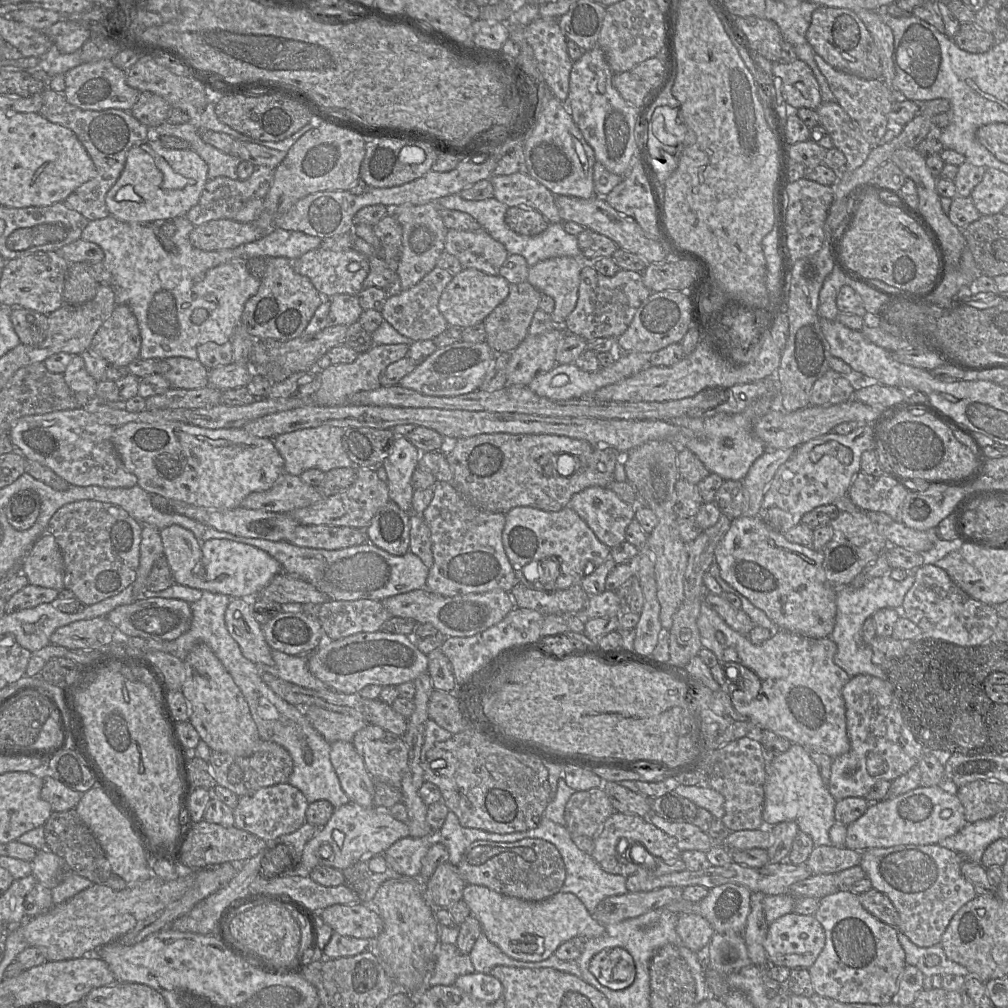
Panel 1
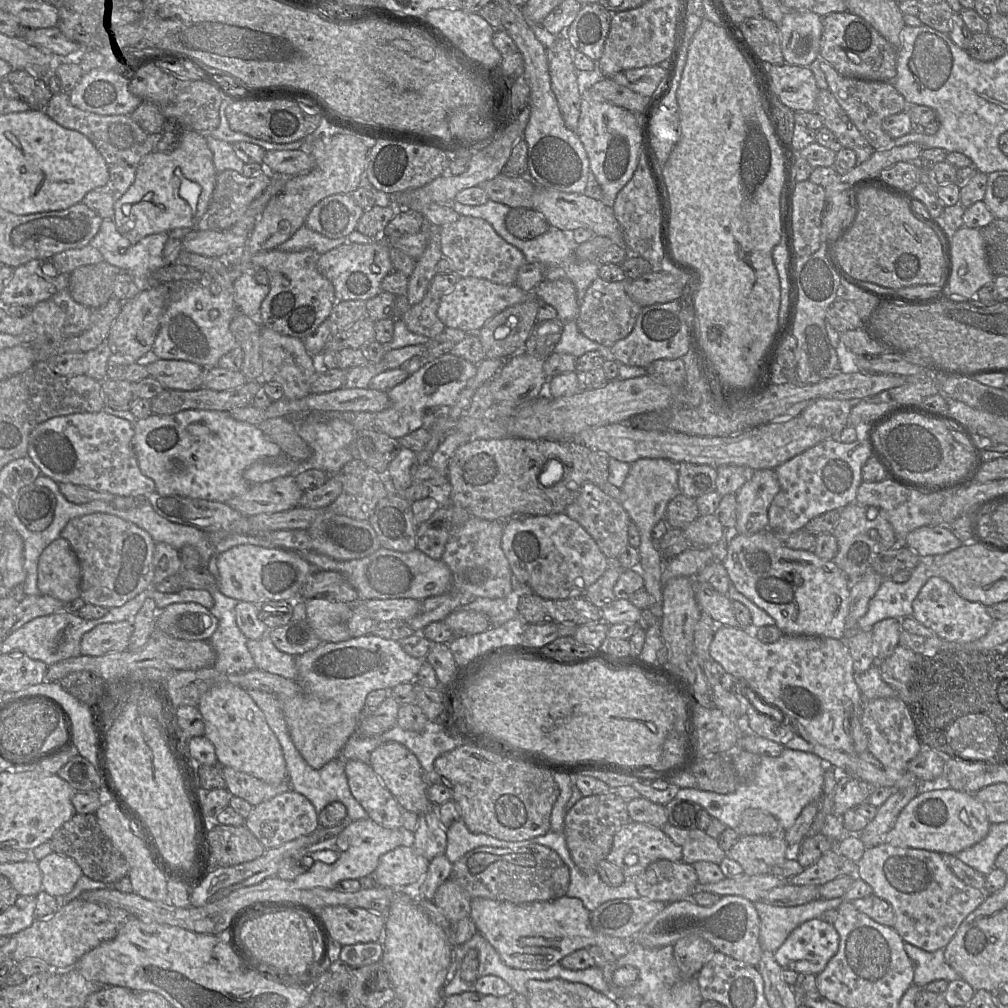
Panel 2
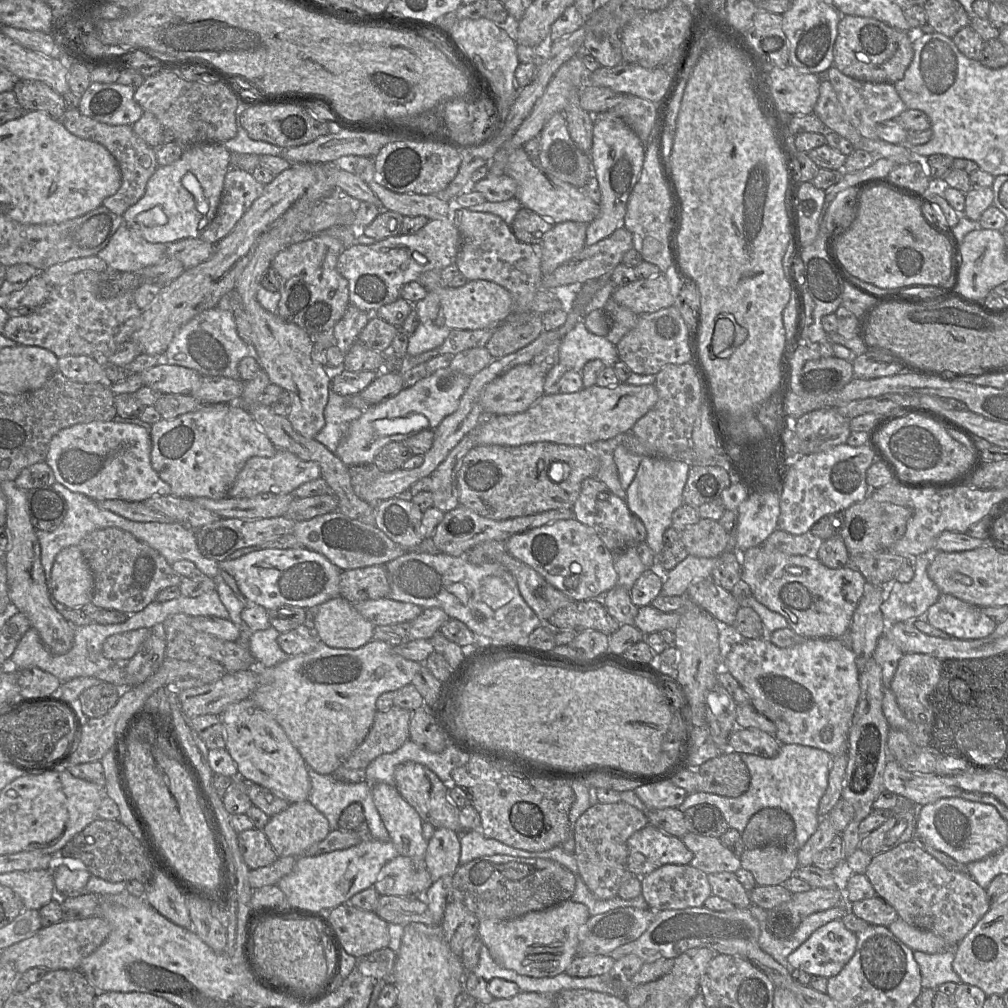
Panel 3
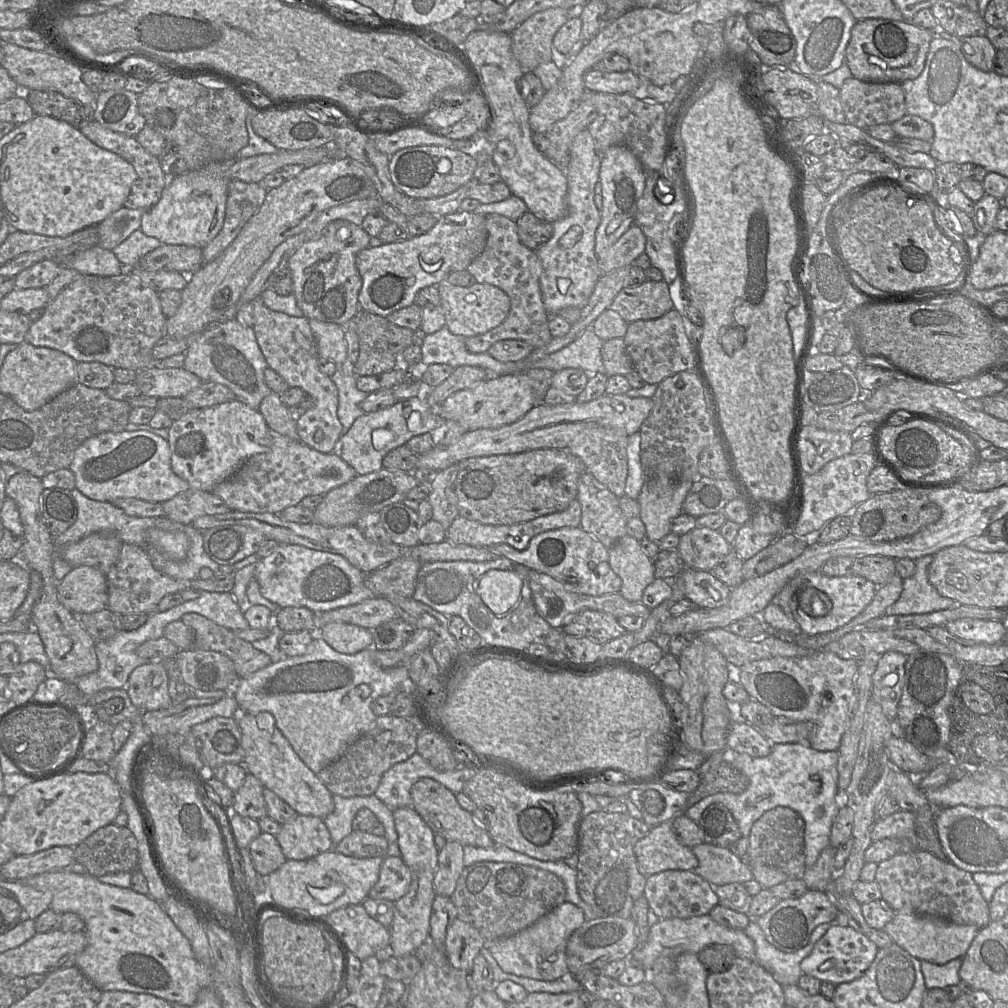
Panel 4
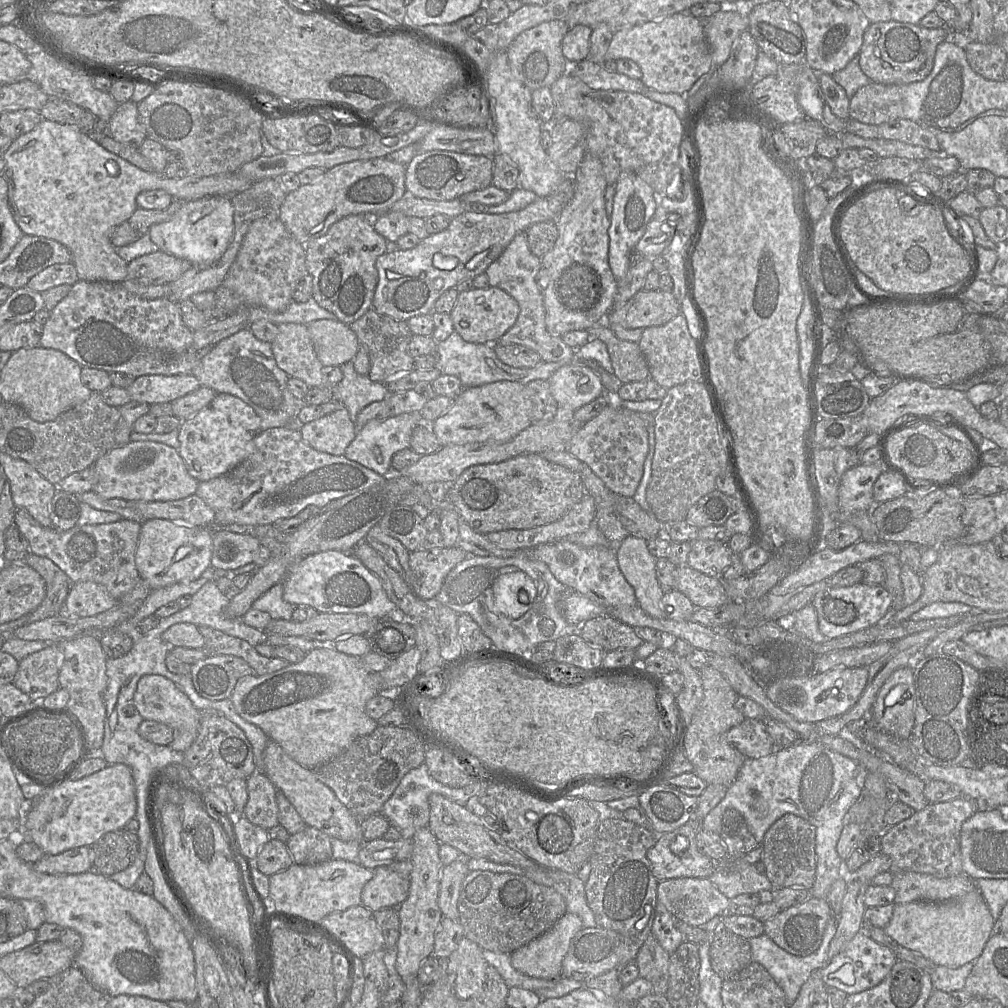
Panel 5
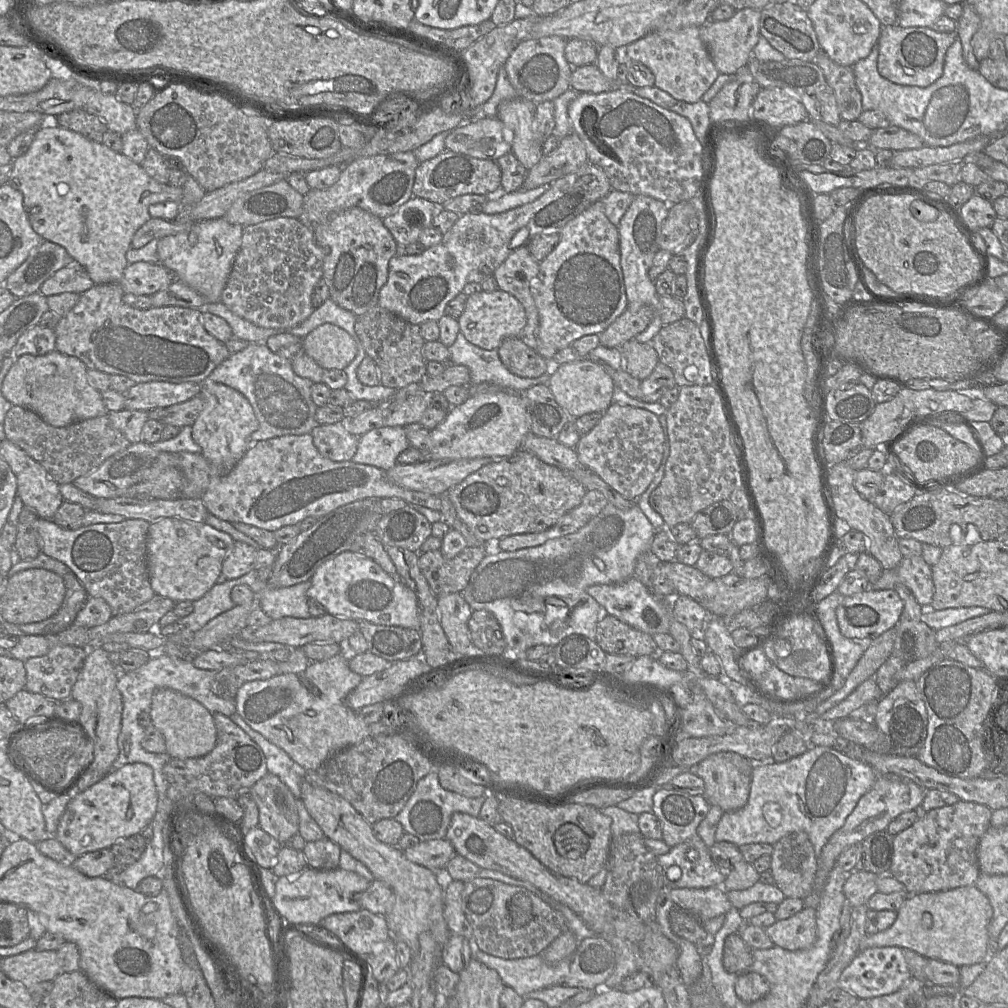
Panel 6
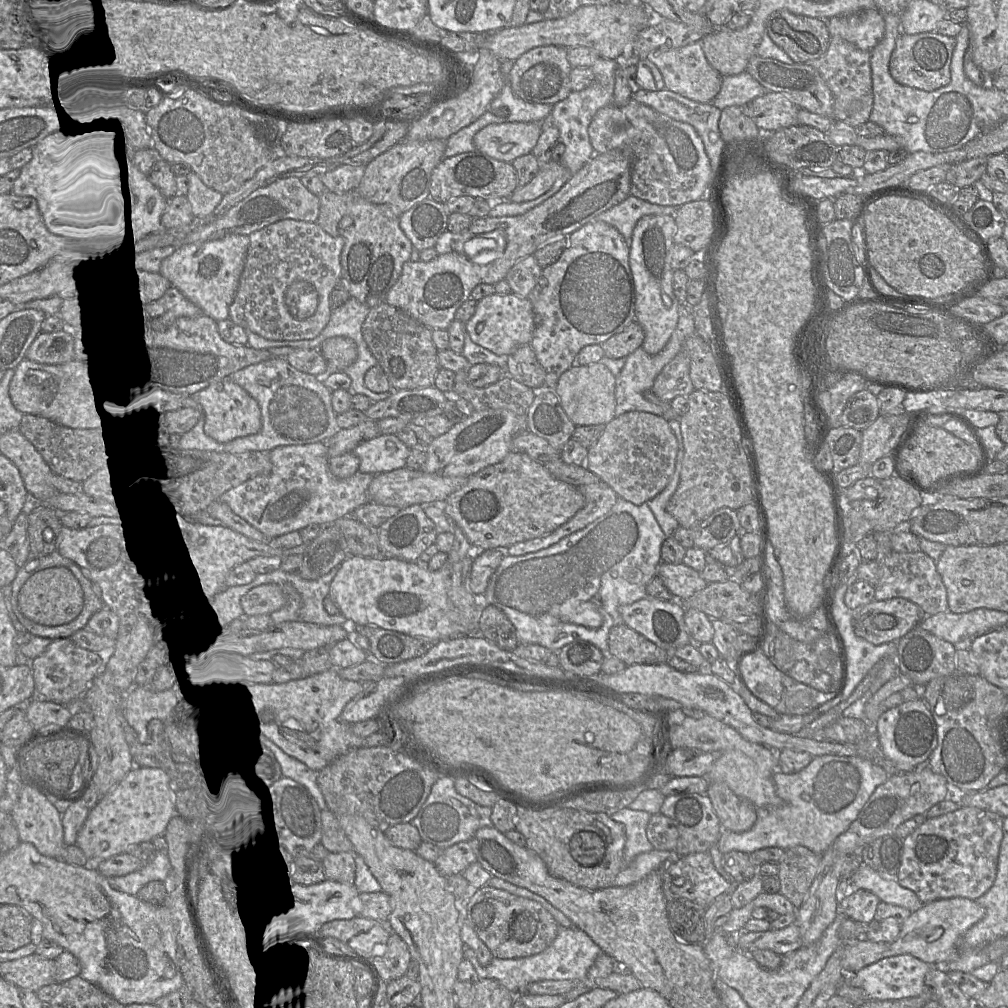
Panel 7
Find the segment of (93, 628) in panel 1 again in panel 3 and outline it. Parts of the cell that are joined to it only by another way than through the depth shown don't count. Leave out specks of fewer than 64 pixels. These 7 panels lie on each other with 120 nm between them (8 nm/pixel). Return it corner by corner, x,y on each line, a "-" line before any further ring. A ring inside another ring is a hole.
140,628
109,636
102,647
104,657
114,662
127,662
139,650
150,634
150,629

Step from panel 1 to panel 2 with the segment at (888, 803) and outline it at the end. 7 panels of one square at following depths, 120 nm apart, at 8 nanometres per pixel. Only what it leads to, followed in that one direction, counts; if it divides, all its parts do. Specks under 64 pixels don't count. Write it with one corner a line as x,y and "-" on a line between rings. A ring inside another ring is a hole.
933,789
920,792
905,806
886,835
885,844
955,855
983,840
989,828
986,809
974,794

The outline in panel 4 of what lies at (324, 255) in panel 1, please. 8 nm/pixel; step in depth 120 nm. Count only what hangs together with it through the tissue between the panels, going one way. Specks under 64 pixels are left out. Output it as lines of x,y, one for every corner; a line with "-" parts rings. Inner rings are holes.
457,211
438,217
435,226
423,235
361,250
356,258
356,267
362,279
358,295
360,310
387,317
414,304
415,296
421,289
438,285
451,272
466,271
483,252
486,242
486,215

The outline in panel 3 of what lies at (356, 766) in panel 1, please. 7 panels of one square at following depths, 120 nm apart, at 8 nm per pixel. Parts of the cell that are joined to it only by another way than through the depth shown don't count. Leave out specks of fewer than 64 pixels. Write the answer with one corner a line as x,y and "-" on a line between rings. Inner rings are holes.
394,785
371,786
374,804
399,855
425,860
428,841
422,834
422,819

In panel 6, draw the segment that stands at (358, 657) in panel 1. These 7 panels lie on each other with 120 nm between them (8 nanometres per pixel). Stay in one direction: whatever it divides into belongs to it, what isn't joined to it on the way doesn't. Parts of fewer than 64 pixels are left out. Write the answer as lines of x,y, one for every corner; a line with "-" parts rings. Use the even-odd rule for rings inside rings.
341,653
327,660
311,661
307,668
299,673
277,674
276,676
266,680
255,680
244,683
238,689
234,697
234,701
236,704
236,712
253,730
257,731
267,740
282,749
294,762
301,766
305,771
316,770
339,751
345,749
348,746
357,744
364,738
370,736
370,727
359,716
359,711
352,710
345,703
345,699
348,694
361,683
362,679
363,677
361,675
353,672
349,668
348,655

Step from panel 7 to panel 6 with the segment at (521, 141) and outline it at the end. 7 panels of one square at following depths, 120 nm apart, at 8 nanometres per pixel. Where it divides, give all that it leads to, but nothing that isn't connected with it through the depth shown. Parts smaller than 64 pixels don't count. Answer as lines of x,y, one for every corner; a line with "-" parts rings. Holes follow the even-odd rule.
481,107
474,111
469,123
451,130
445,139
445,149
478,159
497,161
511,152
511,144
504,140
505,125
497,117
486,117

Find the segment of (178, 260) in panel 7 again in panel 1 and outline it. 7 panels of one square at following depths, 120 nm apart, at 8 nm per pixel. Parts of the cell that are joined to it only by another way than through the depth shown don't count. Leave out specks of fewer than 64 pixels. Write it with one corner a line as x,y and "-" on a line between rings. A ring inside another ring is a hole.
152,136
129,150
121,175
106,194
106,205
110,215
123,222
152,224
186,216
199,201
207,173
207,163
193,149
166,148

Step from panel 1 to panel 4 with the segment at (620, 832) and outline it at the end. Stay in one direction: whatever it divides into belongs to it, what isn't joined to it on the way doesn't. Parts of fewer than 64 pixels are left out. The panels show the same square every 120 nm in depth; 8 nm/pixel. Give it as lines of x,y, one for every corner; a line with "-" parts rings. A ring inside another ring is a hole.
671,818
657,826
651,827
649,833
634,846
638,870
645,877
664,870
691,870
698,866
698,859
692,849
683,845
676,837

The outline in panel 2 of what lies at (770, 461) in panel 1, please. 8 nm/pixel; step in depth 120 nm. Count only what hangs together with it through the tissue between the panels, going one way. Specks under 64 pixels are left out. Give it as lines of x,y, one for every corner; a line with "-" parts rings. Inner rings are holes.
773,469
755,470
739,489
737,497
737,534
751,535
769,528
768,510
779,492

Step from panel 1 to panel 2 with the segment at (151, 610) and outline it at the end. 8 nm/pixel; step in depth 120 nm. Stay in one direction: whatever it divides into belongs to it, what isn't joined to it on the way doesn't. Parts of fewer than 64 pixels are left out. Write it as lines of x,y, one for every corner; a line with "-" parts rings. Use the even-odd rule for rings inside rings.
195,602
170,604
156,619
156,630
188,641
209,641
217,626
218,620
210,610

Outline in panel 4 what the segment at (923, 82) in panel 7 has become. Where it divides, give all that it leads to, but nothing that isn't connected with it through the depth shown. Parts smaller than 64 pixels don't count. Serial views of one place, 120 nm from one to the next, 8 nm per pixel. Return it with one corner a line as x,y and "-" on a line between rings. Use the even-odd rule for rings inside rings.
866,19
857,21
846,47
845,63
854,78
864,82
898,82
917,78
925,67
934,33
909,21

